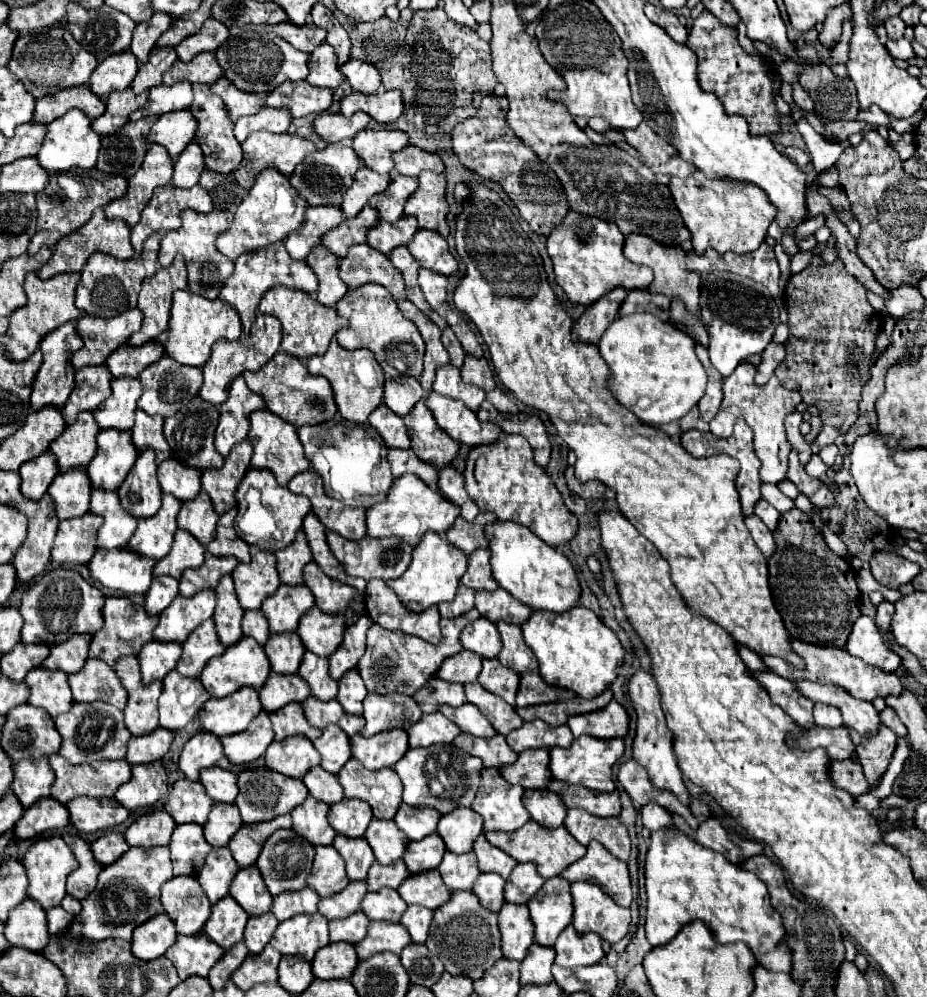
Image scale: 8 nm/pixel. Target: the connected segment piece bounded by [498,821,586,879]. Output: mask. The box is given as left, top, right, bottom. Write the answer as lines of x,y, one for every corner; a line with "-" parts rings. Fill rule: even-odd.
528,821
526,825
522,825
522,829
508,833
508,843
498,843
498,845
502,851
506,851
518,863
526,863
526,861
534,863
542,879
550,879
550,877
560,875
568,865
572,865
574,861
578,861
586,855
586,847
580,845
568,833
568,829
564,825
556,827
556,829
546,829
546,827
538,825
536,821

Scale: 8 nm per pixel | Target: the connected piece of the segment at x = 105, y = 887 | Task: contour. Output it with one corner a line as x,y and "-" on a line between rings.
132,847
114,865
102,869
96,889
82,901
82,913
70,925
72,935
94,941
106,937
122,937
130,941
132,931
138,925
142,925
146,919
158,913
164,913
160,903
160,887
172,877
174,875
172,875
168,847
158,847
158,849

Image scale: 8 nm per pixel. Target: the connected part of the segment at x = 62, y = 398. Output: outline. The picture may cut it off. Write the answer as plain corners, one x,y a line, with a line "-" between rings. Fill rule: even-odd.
66,323
60,325
58,329
54,329
54,333
48,333
42,341
40,341
40,349
44,353
44,363
34,379
34,387
32,387
32,409
42,409
46,405
56,405
62,407
70,395
70,391
74,389
74,373
76,369
70,365
70,357
74,351
78,351
82,347
82,337
78,337
78,329
76,323

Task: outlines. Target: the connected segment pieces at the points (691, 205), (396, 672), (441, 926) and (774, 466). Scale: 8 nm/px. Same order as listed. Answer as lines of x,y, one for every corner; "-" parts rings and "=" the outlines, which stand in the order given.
696,171
686,181
674,177
670,181
670,191
676,201
676,207
686,221
686,227
692,233
692,245
696,253
704,253
708,247
718,253
750,253
758,249
764,239
768,225
776,217
774,205
770,205
766,193
750,183
708,179
702,171
=
470,609
458,619
444,619
442,641
438,645
430,645
430,643
422,641
420,637
414,637
414,635
408,635
408,633
402,633
402,631
386,631
384,627
374,623
368,631
366,653
358,661
358,669
360,669
360,675
366,683
366,689
370,693
414,695
428,679
432,679
436,675
436,671
440,669
440,665
446,657
452,657
452,655
462,651
458,637
460,637
462,629
468,623
476,621
478,617
480,617
478,609
=
452,891
450,901
434,909
434,919
424,945
430,949
430,953
438,953
438,957
442,957
448,973
466,975
472,981
480,979
482,973
502,957
496,913
482,909
472,891
=
750,363
738,365
738,369
730,377
724,379
722,391
724,391
724,399
722,399
718,415
710,421
710,431
716,437
726,439
732,433
734,421
744,419
750,425
750,429
754,431
754,451
762,461
762,467
760,467
762,483
778,485
780,481
786,479
786,461
788,461
788,453
792,449
790,443
786,441
784,419
788,413
796,411
796,405
802,401
800,393
794,389
782,387
782,383
778,381
776,375
764,387
758,387
754,383
754,365
750,365

